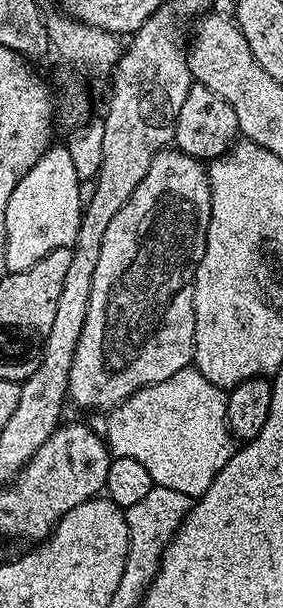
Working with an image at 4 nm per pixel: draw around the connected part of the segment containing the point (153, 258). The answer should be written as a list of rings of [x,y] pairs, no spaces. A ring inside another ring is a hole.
[[[177,149],[158,151],[156,157],[152,157],[144,181],[136,185],[136,193],[132,193],[124,209],[112,217],[104,232],[100,262],[92,277],[88,317],[84,317],[84,329],[70,370],[70,403],[78,407],[113,409],[132,393],[168,381],[172,373],[180,373],[180,369],[191,366],[196,337],[194,278],[204,257],[211,209],[210,176],[203,160],[193,159]]]

